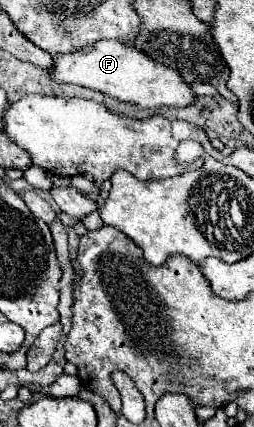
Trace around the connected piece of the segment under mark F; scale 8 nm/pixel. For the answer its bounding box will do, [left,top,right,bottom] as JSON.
[51,40,197,108]

